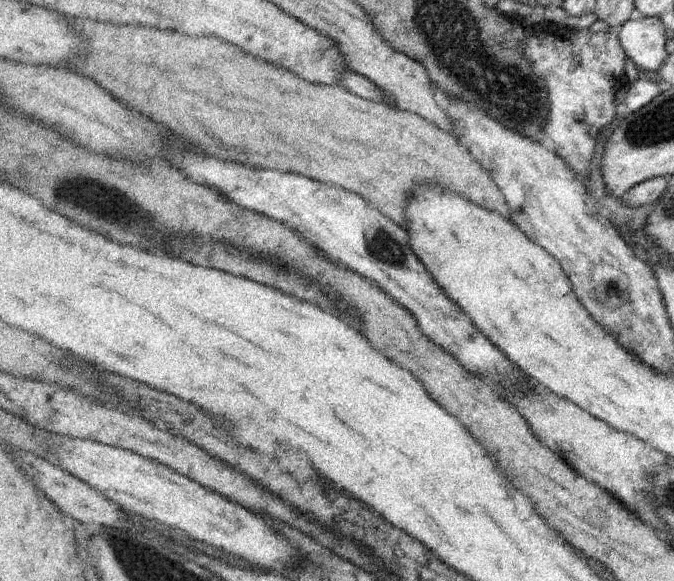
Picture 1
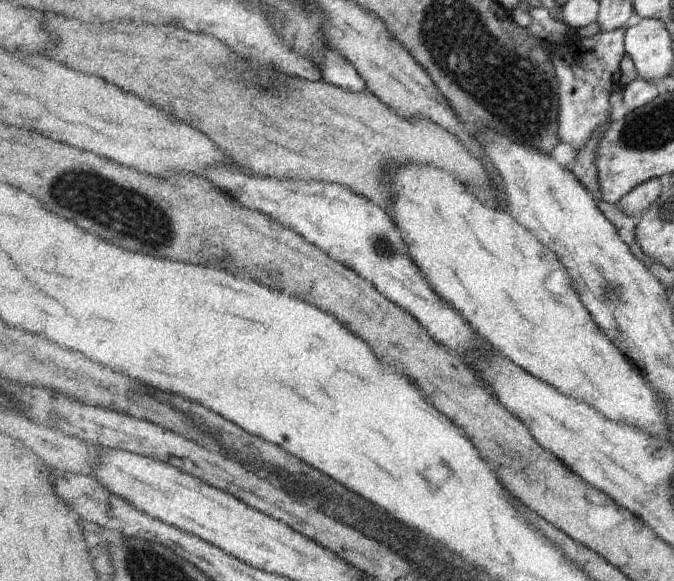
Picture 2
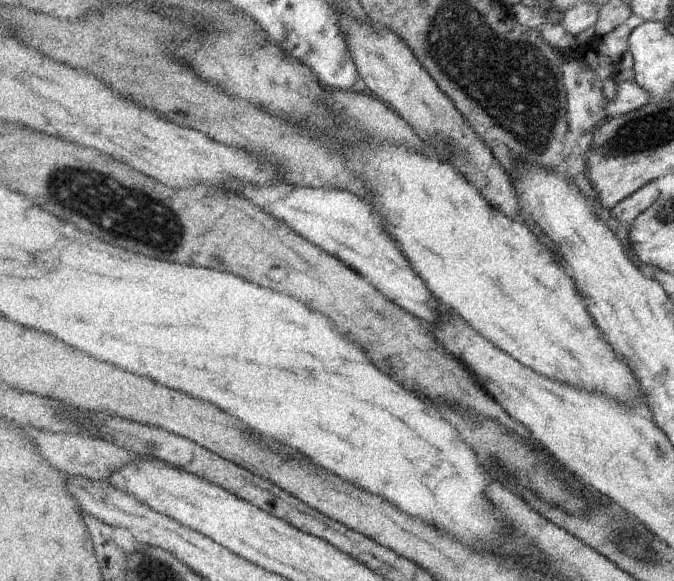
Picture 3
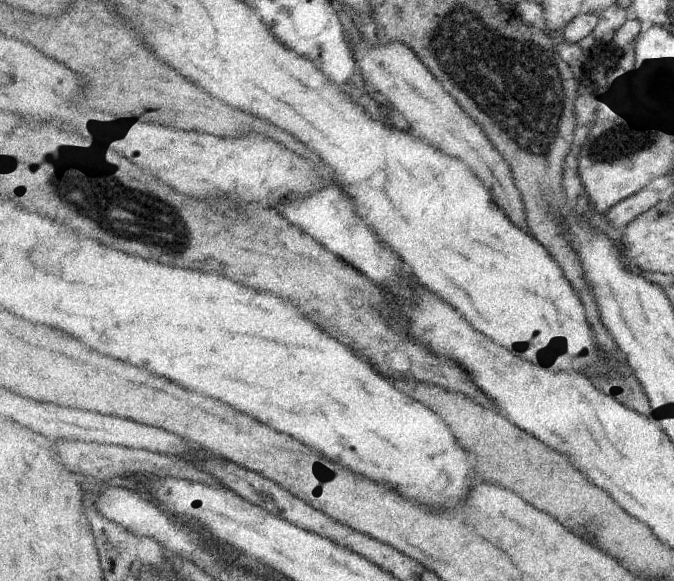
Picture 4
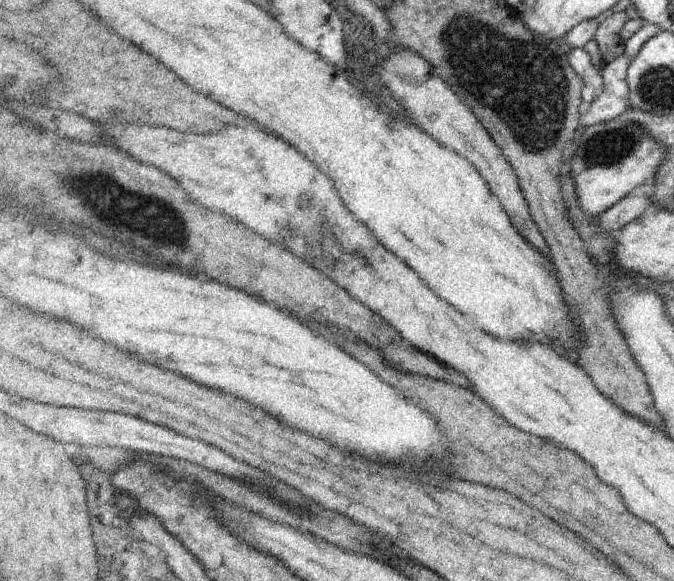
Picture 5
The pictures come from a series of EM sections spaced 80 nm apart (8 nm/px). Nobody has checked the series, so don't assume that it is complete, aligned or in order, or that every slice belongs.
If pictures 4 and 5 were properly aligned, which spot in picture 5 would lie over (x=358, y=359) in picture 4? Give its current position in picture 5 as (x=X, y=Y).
(x=358, y=359)

